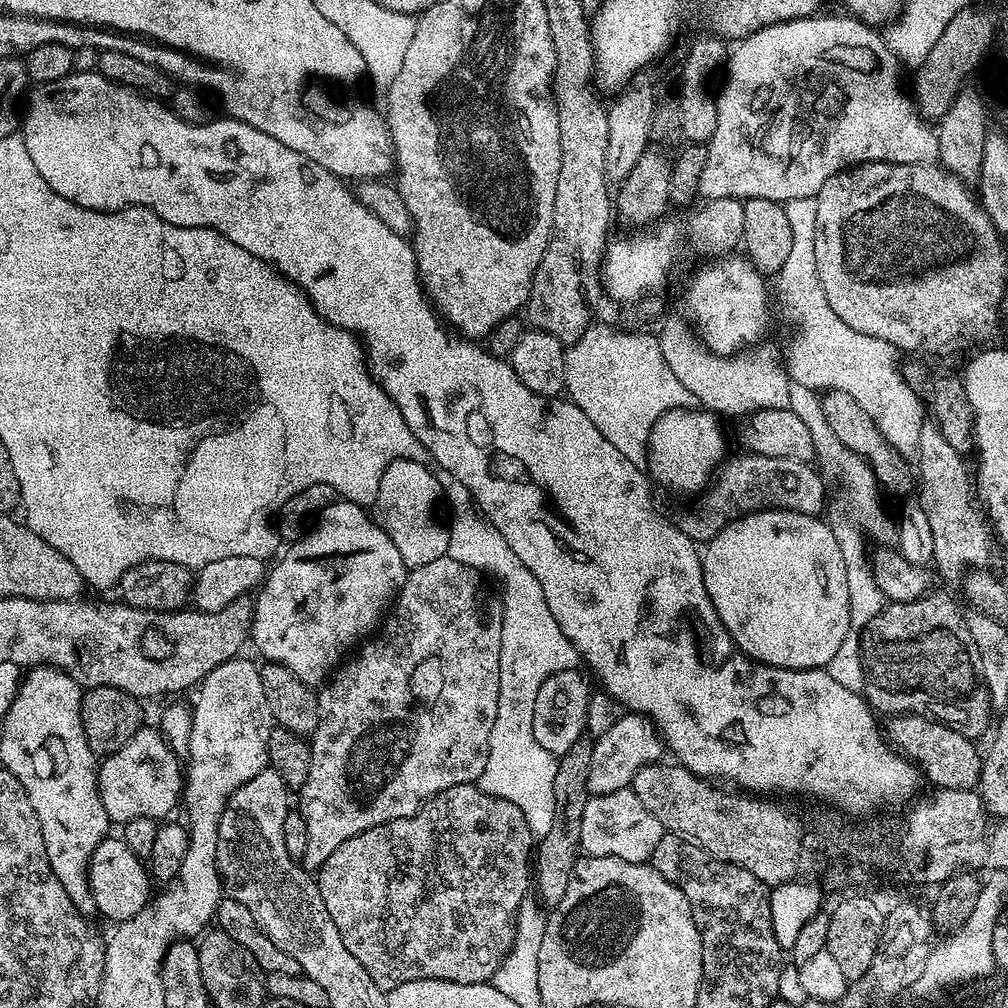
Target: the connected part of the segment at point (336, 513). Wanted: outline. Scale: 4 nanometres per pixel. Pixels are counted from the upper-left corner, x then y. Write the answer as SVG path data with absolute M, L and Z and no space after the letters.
M343 498L326 506L314 527L301 540L289 543L288 553L284 557L281 555L273 568L271 565L262 587L255 595L251 643L256 643L265 661L286 666L303 684L323 685L341 663L340 655L352 643L355 645L363 641L385 619L397 592L404 584L406 569L402 554L398 554L394 542L390 542L375 519L364 512L367 511L361 505L352 504Z

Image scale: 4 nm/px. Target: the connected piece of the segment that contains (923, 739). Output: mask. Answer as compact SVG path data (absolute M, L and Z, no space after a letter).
M892 716L889 719L886 736L903 755L916 765L921 777L932 783L933 789L973 791L979 785L980 771L984 765L982 752L975 748L973 741L949 724L927 720L924 716Z

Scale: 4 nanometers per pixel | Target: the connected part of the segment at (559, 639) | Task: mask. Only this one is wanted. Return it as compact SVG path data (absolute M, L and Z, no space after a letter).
M445 471L439 473L440 486L443 495L446 497L446 504L452 507L452 520L450 516L450 527L448 530L448 556L454 562L462 562L466 566L476 568L485 577L497 580L501 584L500 592L502 603L504 606L504 617L502 618L502 650L500 651L500 665L498 666L498 714L494 718L494 730L490 730L490 742L488 743L488 757L486 758L486 770L482 770L478 787L486 794L502 798L506 802L514 802L514 806L518 806L518 810L522 810L522 818L526 818L526 822L530 826L533 837L541 838L549 833L550 826L554 821L554 776L557 764L557 757L550 754L550 750L545 750L543 746L538 746L538 742L534 738L534 701L538 699L538 690L542 690L542 682L546 682L546 678L550 678L554 674L558 674L562 670L570 670L576 668L581 663L580 651L572 645L570 638L566 638L566 634L562 634L562 626L558 626L558 621L554 619L554 614L550 614L550 606L546 606L546 594L542 594L542 586L538 586L538 578L534 578L534 574L530 570L526 570L526 566L522 566L522 561L518 559L518 554L514 554L514 550L510 550L506 538L502 538L500 531L485 518L483 512L476 507L476 501L473 500L470 490L466 490L466 486L462 486L462 482L458 482L458 478L454 478Z

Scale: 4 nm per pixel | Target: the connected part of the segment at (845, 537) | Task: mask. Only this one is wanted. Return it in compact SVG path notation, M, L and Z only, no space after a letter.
M792 383L790 386L790 410L810 426L810 438L814 438L814 446L819 459L825 460L832 468L840 468L840 480L844 483L844 500L848 503L848 516L852 520L844 520L834 527L834 538L838 538L838 546L842 550L842 558L846 562L846 586L850 590L850 630L846 630L846 639L834 658L830 658L826 671L834 682L846 686L846 690L863 693L864 690L864 667L860 657L860 635L864 628L886 606L886 597L878 586L878 582L872 576L870 552L864 549L864 532L869 532L876 540L893 539L894 524L888 521L884 508L880 505L882 489L876 475L872 472L872 466L863 460L858 454L854 454L830 430L830 422L824 416L824 401L818 395L817 389L810 386Z

